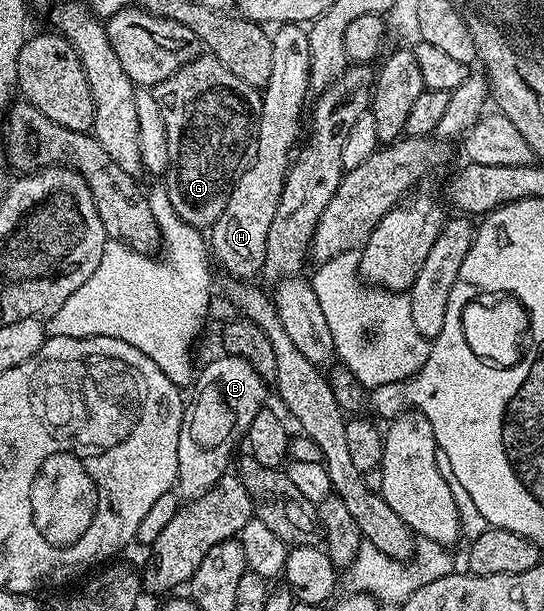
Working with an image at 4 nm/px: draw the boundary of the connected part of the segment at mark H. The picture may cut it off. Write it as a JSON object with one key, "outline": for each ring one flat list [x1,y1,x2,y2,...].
{"outline":[[298,23,279,25,273,30,270,42,272,75,268,75,268,83,261,90,262,114,258,124,256,155,232,187,232,195,228,195,224,211,208,233,213,256,214,253,218,256,219,263,234,279,254,279,262,272,268,227,272,227,272,215,276,215,276,207,284,191,286,172,290,170,292,152,296,147,294,143,304,129,302,108,306,105,306,96,312,93,307,30]]}

